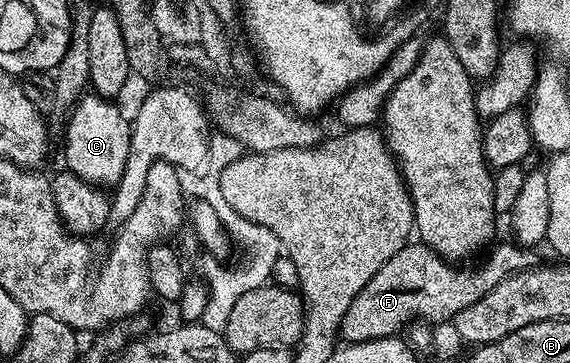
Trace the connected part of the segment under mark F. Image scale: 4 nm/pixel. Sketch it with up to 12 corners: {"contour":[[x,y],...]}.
{"contour":[[510,240],[455,265],[411,241],[360,288],[341,341],[453,323],[540,258]]}

